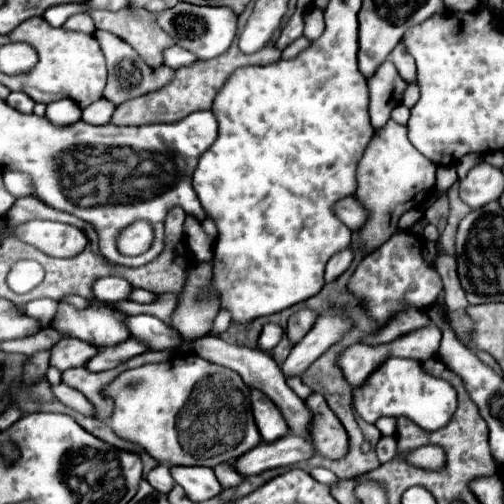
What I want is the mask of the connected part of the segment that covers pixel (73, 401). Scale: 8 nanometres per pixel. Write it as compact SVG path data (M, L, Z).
M60 383L56 387L52 387L52 393L68 407L72 407L74 411L80 411L82 415L94 415L94 407L90 407L90 401L80 393L80 391L74 391L72 387Z

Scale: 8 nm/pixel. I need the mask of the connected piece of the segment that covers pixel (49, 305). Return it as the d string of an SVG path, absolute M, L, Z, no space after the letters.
M36 299L36 301L22 305L22 311L26 315L38 317L42 321L52 321L56 315L56 309L58 309L58 301L54 301L54 299Z

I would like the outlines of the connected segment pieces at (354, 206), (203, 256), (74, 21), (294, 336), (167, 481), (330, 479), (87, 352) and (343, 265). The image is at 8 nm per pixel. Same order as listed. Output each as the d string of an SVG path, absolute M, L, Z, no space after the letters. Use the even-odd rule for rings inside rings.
M354 197L340 199L340 201L334 205L334 215L336 215L344 225L348 225L352 231L356 231L356 229L366 221L366 209L364 209Z
M187 215L183 224L186 246L194 258L200 262L210 261L214 239L209 237L202 229L200 222L194 217Z
M78 13L78 15L68 17L64 27L72 29L72 31L82 31L82 33L94 33L94 21L92 21L90 13Z
M300 309L298 313L294 313L288 321L288 327L286 327L286 337L290 343L298 343L302 341L302 337L312 329L316 321L316 315L314 311L308 311L308 309Z
M158 465L158 467L154 467L154 469L148 473L146 479L148 479L150 485L152 485L154 489L158 489L160 493L168 493L168 491L174 487L174 479L172 479L172 475L170 475L168 465Z
M316 467L316 469L312 469L310 475L312 475L316 481L324 483L324 485L334 485L334 483L338 481L338 477L336 477L332 471L324 469L324 467Z
M62 339L50 351L50 367L66 371L70 367L82 367L92 355L96 347L82 343L80 339Z
M350 245L348 249L336 253L336 255L328 261L328 265L326 265L324 281L326 281L326 283L332 283L334 279L338 279L338 275L342 275L342 273L348 269L348 265L352 263L352 259L354 259L354 249L352 249L352 245Z

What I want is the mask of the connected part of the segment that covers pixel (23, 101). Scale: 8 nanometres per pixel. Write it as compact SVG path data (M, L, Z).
M16 93L16 101L8 101L8 105L14 107L14 109L18 109L20 113L32 113L34 101L26 93Z

